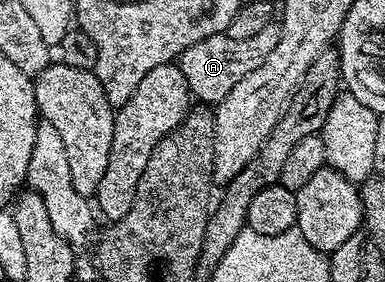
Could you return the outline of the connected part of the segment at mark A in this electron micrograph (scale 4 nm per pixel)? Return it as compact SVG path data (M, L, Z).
M268 29L247 40L233 40L228 34L209 36L193 44L193 48L185 48L185 52L179 55L177 64L189 84L192 99L203 104L218 104L225 95L233 92L233 84L237 84L241 76L253 72L253 68L263 63L265 56L269 56L275 47L275 39L276 35Z

